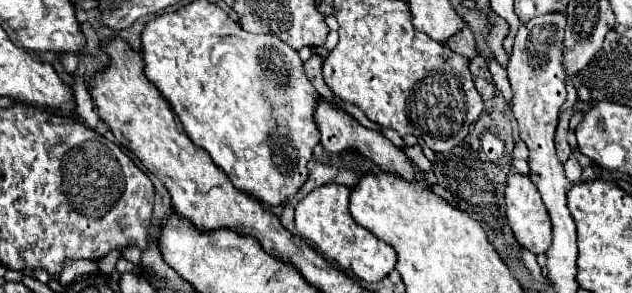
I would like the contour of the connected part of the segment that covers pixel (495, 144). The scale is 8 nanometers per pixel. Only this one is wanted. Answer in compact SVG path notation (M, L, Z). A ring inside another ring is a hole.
M484 133L482 135L482 149L492 161L504 159L504 143L502 143L500 137L496 137L492 133Z

